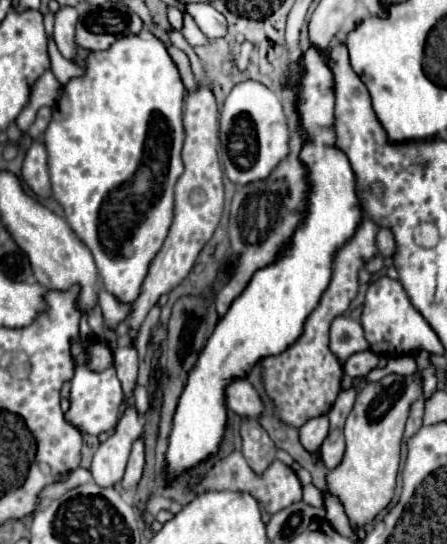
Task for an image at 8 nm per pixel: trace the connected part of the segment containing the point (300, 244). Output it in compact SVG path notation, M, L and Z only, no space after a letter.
M310 46L302 52L302 76L298 82L298 100L296 100L296 112L300 116L302 128L306 132L302 150L300 150L300 162L306 168L306 212L286 246L280 250L276 260L260 270L254 272L246 288L234 298L228 312L220 316L216 322L214 332L210 334L206 346L202 348L198 362L188 374L186 386L180 394L178 408L172 422L172 432L168 436L168 448L164 452L164 480L166 484L178 480L184 472L198 466L202 460L208 460L220 450L220 444L224 440L226 424L228 424L228 408L226 408L226 388L234 380L246 378L252 368L268 356L278 356L286 348L290 348L304 332L304 322L312 314L312 310L318 306L324 290L330 284L332 278L332 258L336 252L344 246L344 242L350 242L356 234L356 230L364 222L364 210L360 206L358 196L358 184L356 174L352 172L348 158L344 154L336 154L334 144L334 76L328 66L328 54L320 50L318 46Z

